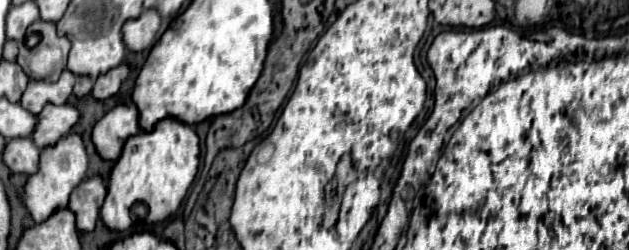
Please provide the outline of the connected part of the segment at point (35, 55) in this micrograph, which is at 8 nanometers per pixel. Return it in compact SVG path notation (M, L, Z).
M35 21L31 27L33 33L39 35L39 43L29 49L25 43L17 55L17 63L27 71L31 79L39 81L55 81L67 65L67 53L71 43L67 37L59 37L53 23Z

